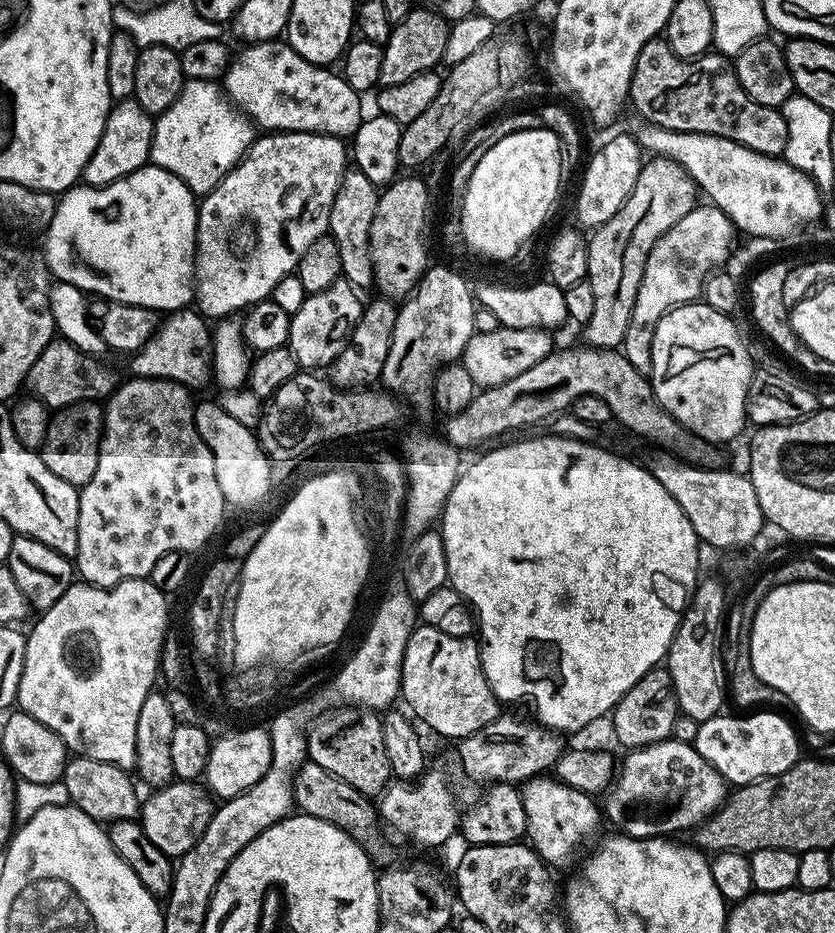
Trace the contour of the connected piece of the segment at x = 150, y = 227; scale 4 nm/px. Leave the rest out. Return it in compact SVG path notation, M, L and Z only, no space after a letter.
M151 162L143 168L134 170L114 182L110 182L101 188L89 188L87 186L73 186L59 197L56 213L50 222L46 239L42 245L44 261L48 264L48 270L59 283L73 284L82 289L85 294L95 294L97 297L113 300L114 302L126 302L134 306L146 306L157 314L177 312L180 308L187 308L193 303L196 291L196 217L198 215L198 200L188 187L177 176L162 170Z

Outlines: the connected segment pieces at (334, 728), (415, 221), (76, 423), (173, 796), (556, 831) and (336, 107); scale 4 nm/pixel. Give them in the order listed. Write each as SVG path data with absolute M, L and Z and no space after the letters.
M344 706L339 712L340 716L328 714L311 725L308 732L308 756L311 763L322 766L322 770L330 770L330 774L350 782L350 786L365 796L375 797L393 779L392 763L386 754L386 742L382 734L381 717L375 711L359 706Z
M404 174L392 181L380 192L380 201L374 210L374 222L370 222L370 254L374 262L375 287L381 288L383 295L388 298L404 298L415 289L429 267L428 252L424 249L424 240L420 231L424 228L424 215L428 212L428 188L419 180L419 175Z
M83 400L65 408L53 411L48 421L44 445L38 450L46 462L46 470L50 474L58 474L62 482L70 482L77 490L84 487L94 478L94 470L98 470L98 454L100 453L100 439L104 436L104 410L105 405L95 400Z
M190 780L169 782L153 792L156 793L149 800L143 801L138 815L140 825L146 830L146 838L170 857L185 856L202 838L206 826L210 826L213 797L199 783Z
M541 774L524 781L522 795L528 822L526 836L545 864L557 866L570 863L587 840L595 841L601 835L602 812L596 809L597 801L582 790L574 790L574 786L566 786L555 775Z
M279 39L248 44L245 52L235 53L222 77L222 88L229 100L253 125L272 132L321 132L348 138L360 125L361 93L355 92L328 66L300 59L288 43Z

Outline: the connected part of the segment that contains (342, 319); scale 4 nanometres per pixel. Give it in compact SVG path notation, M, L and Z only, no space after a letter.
M341 278L334 281L326 290L309 294L302 302L302 306L298 306L298 310L291 313L292 321L286 346L291 350L301 369L327 369L338 358L338 354L342 354L360 320L360 296L361 293L357 289Z

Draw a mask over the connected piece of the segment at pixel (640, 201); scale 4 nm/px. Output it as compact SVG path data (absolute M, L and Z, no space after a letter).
M652 156L645 159L640 170L640 177L630 194L630 198L605 224L595 229L594 238L587 241L588 247L588 276L594 290L594 314L590 314L586 331L587 343L594 348L619 349L624 342L624 335L630 322L630 314L634 310L634 302L638 294L638 286L642 282L642 274L646 262L650 258L650 250L672 229L683 216L697 207L698 189L695 182L686 174L684 167L665 156Z

